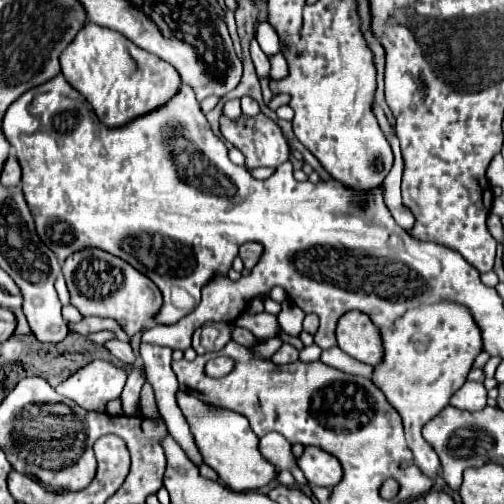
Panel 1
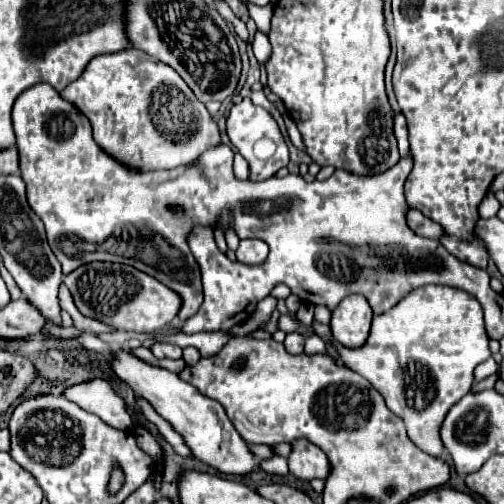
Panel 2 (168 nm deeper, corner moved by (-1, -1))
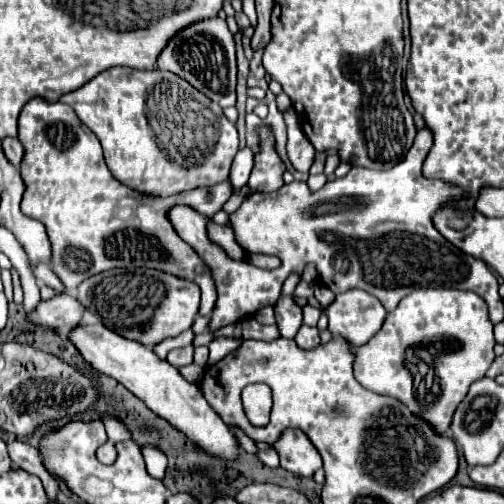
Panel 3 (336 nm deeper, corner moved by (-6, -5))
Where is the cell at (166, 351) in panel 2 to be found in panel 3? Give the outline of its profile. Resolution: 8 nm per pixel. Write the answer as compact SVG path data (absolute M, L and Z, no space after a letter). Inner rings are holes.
M181 347L168 353L166 360L176 368L187 366L193 362L193 347Z

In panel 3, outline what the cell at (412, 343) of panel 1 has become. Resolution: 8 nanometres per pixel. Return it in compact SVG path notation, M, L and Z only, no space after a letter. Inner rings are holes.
M421 289L407 295L395 311L387 313L385 323L375 337L353 349L353 373L363 387L399 399L399 403L403 403L413 415L427 419L439 435L445 435L457 405L469 391L469 385L485 377L493 363L493 347L493 323L487 315L487 303L479 295L459 289ZM437 343L445 349L433 359L433 379L415 379L405 367L405 353L421 347L429 349Z

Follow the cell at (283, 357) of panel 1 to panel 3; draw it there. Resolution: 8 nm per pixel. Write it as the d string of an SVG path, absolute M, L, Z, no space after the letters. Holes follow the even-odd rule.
M301 325L301 329L295 335L295 343L301 349L313 349L313 347L317 347L319 345L319 331L317 331L317 327Z

